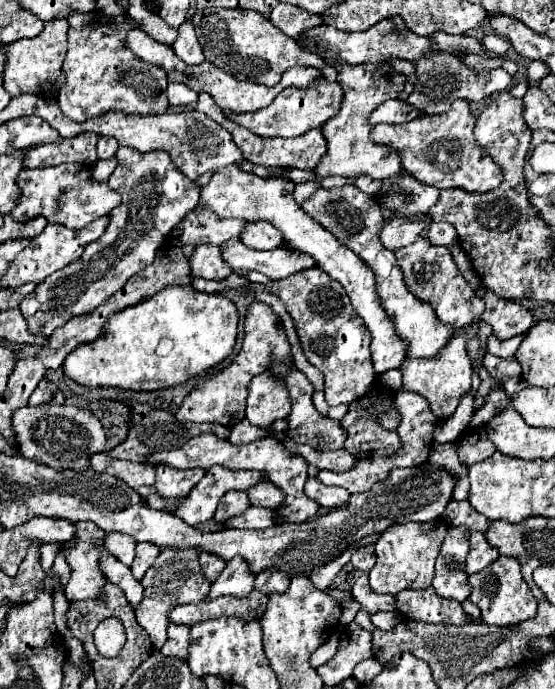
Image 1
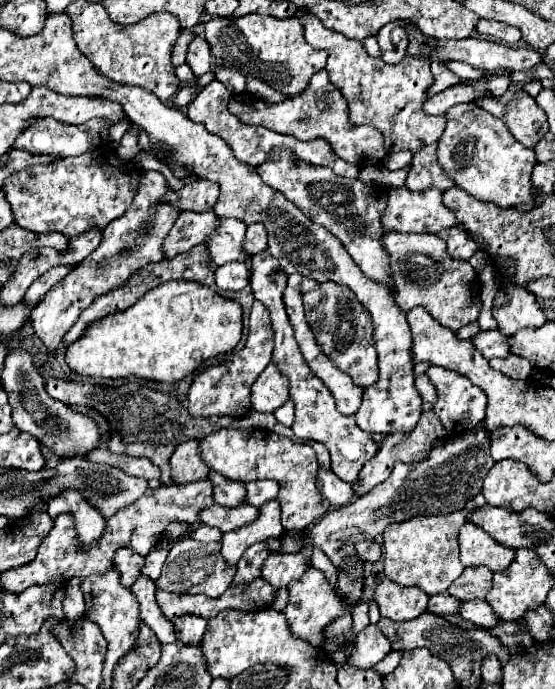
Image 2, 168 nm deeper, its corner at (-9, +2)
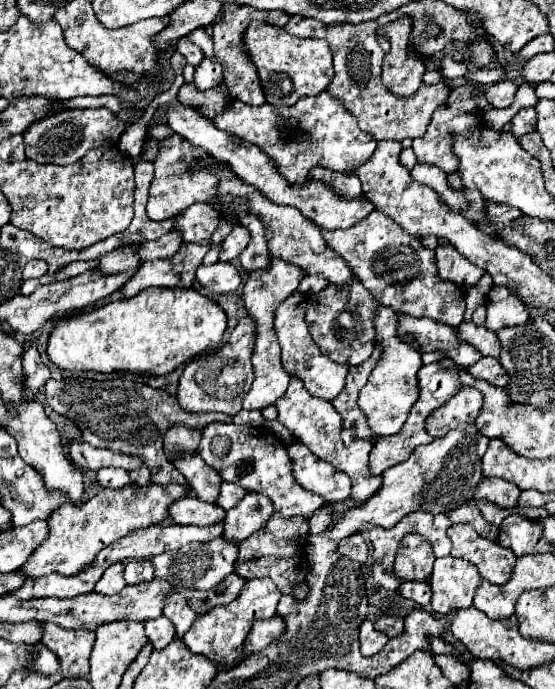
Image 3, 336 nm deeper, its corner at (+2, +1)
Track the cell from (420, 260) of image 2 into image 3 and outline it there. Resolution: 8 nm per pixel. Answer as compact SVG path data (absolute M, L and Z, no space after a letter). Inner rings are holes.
M373 212L349 230L321 230L325 244L345 260L363 286L397 314L431 318L447 326L459 326L465 314L465 292L453 282L441 282L433 266L433 250L425 250L417 238L405 234L389 216Z

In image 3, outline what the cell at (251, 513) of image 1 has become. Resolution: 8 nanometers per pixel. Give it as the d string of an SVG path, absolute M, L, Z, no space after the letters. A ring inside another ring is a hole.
M187 494L185 498L179 498L169 506L169 518L175 524L193 524L193 526L209 526L215 522L221 522L225 518L225 510L221 510L217 504L201 502L197 496Z

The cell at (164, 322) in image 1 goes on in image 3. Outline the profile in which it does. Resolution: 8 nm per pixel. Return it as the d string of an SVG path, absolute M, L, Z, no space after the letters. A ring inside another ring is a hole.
M149 288L132 298L109 302L93 312L59 320L47 344L49 360L61 370L139 372L165 376L181 362L219 344L227 316L207 296L193 288Z

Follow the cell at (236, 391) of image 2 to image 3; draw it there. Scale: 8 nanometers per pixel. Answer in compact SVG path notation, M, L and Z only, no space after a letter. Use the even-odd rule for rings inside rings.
M245 316L239 320L235 330L231 332L227 344L217 352L205 358L205 370L203 370L203 356L193 358L181 378L179 378L179 390L177 400L183 410L187 412L223 412L223 414L239 414L243 394L249 390L253 382L253 366L251 366L251 354L255 346L255 322L251 316Z

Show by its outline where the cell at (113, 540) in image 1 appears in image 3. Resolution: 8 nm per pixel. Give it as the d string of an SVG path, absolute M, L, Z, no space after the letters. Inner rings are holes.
M117 562L115 566L109 566L109 568L105 570L105 574L101 576L101 580L97 582L95 592L97 592L97 594L105 594L105 596L119 594L119 592L127 586L127 584L125 584L125 578L123 578L123 568L125 568L123 562Z

